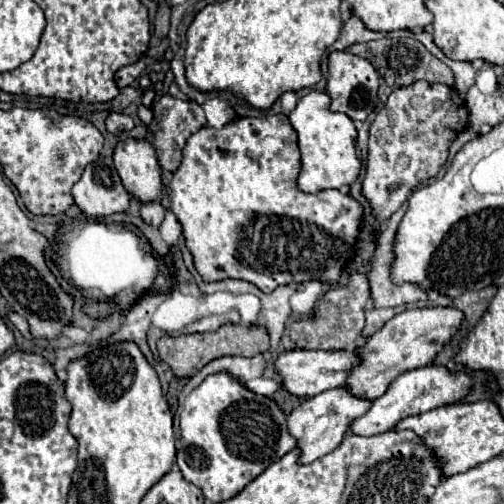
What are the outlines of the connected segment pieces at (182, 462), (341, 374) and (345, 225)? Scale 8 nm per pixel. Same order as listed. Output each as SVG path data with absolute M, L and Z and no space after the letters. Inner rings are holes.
M227 371L213 373L185 397L181 407L181 437L177 465L183 477L197 485L209 501L235 497L271 463L289 453L297 441L287 429L287 415L271 399L249 391Z
M293 349L287 353L281 353L275 361L275 369L281 373L283 377L283 387L299 397L313 397L319 395L323 391L335 389L339 385L343 385L347 381L347 377L351 375L351 369L359 363L359 353L357 349L347 351L347 349L339 349L339 351L307 351L307 349Z
M281 113L279 115L265 115L265 117L241 117L237 121L227 123L221 129L201 127L199 131L189 135L189 139L183 147L181 165L177 167L177 171L173 173L173 179L169 183L169 197L171 197L171 211L177 215L181 227L183 227L187 247L193 253L195 267L197 267L199 275L203 277L203 281L221 281L221 279L229 279L229 277L245 279L245 281L255 283L263 293L269 293L269 291L277 289L279 285L303 283L303 281L311 281L311 279L317 279L321 283L331 283L331 285L335 285L339 281L341 271L345 267L345 253L349 259L349 255L355 249L355 243L359 239L359 233L361 233L363 205L357 199L353 199L351 195L345 195L335 189L319 191L315 195L299 191L299 187L297 187L299 171L301 171L301 153L297 147L297 131L293 131L293 125Z

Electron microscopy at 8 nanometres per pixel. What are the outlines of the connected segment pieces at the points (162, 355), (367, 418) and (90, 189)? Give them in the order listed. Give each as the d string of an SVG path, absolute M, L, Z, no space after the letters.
M223 325L213 333L193 333L193 335L179 335L179 337L161 337L157 341L159 359L167 363L175 377L193 377L201 371L209 361L225 355L239 355L239 357L253 357L265 353L269 349L269 335L265 327L243 327L243 325Z
M431 365L431 367L407 371L391 383L385 395L373 401L373 407L363 417L351 423L349 431L355 435L377 435L377 433L389 431L401 419L409 415L419 415L419 413L425 413L425 411L431 411L435 407L449 405L449 403L459 403L471 391L471 387L473 387L473 379L465 371L451 371L443 365Z
M99 157L85 167L83 177L73 185L75 205L91 215L105 217L129 209L131 193L123 187L111 157Z

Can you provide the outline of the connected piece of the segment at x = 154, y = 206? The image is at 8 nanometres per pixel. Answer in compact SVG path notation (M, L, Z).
M149 201L149 203L143 203L141 205L141 219L153 227L159 227L161 221L163 221L163 215L165 215L165 209L159 201Z

